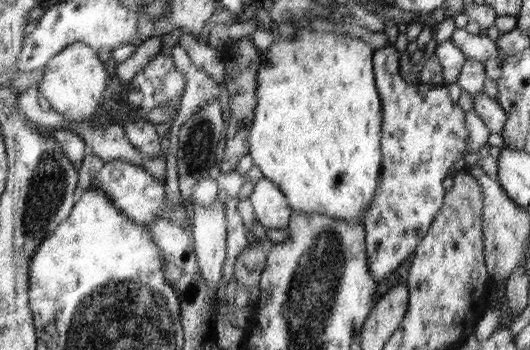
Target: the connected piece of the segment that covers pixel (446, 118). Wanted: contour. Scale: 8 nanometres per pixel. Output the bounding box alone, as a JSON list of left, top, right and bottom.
[364,45,467,282]

